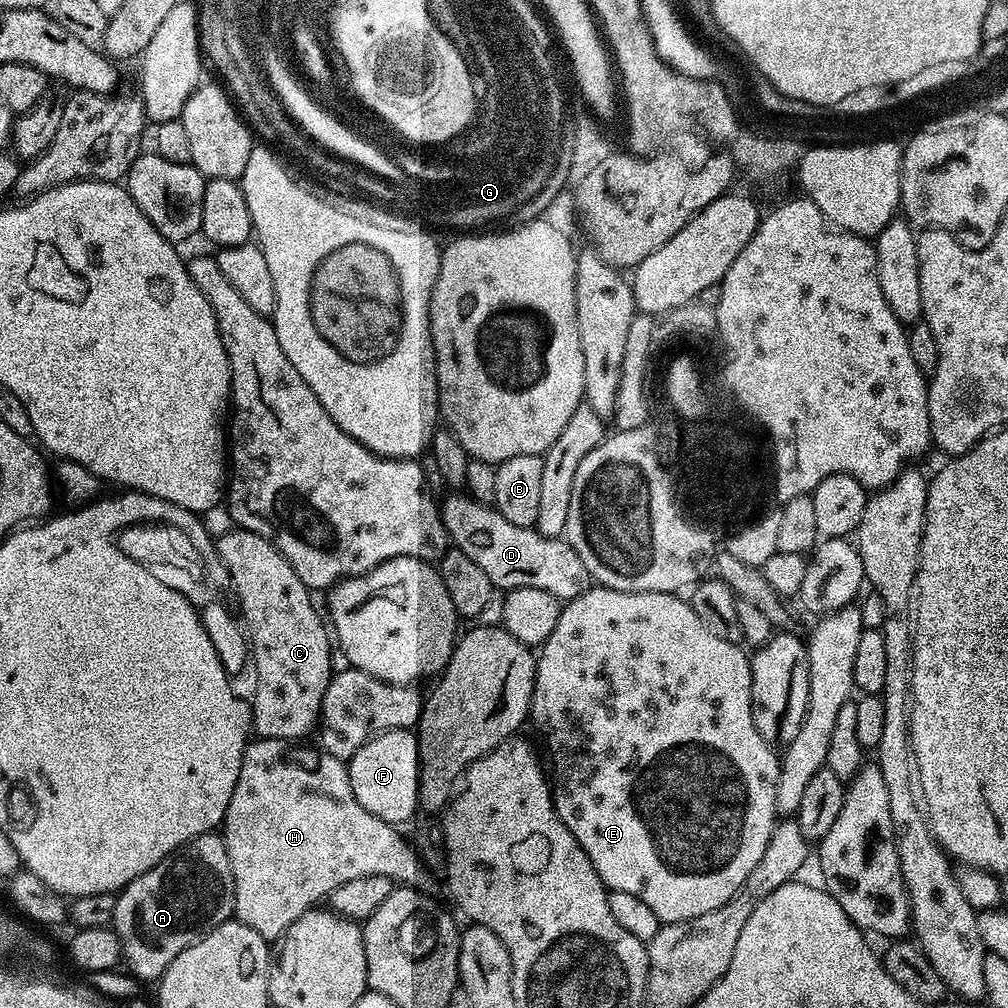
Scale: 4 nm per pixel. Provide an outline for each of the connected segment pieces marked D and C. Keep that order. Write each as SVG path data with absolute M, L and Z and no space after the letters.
M448 494L439 505L440 517L448 539L466 558L479 566L497 589L511 590L534 586L546 590L562 602L581 596L590 586L590 577L582 558L569 546L567 539L543 536L535 528L514 526L506 522L495 507L481 504L468 494Z
M245 528L231 531L222 533L216 544L214 540L214 552L219 563L228 571L230 588L236 591L236 600L240 603L238 616L243 623L243 634L250 649L250 664L251 667L256 667L256 693L250 696L252 728L257 737L265 740L296 740L299 736L306 735L311 728L313 731L317 727L322 698L334 675L334 640L325 617L321 613L320 617L312 605L313 593L302 582L302 578L294 574L294 566L282 558L272 541L259 536L257 532L247 532Z

